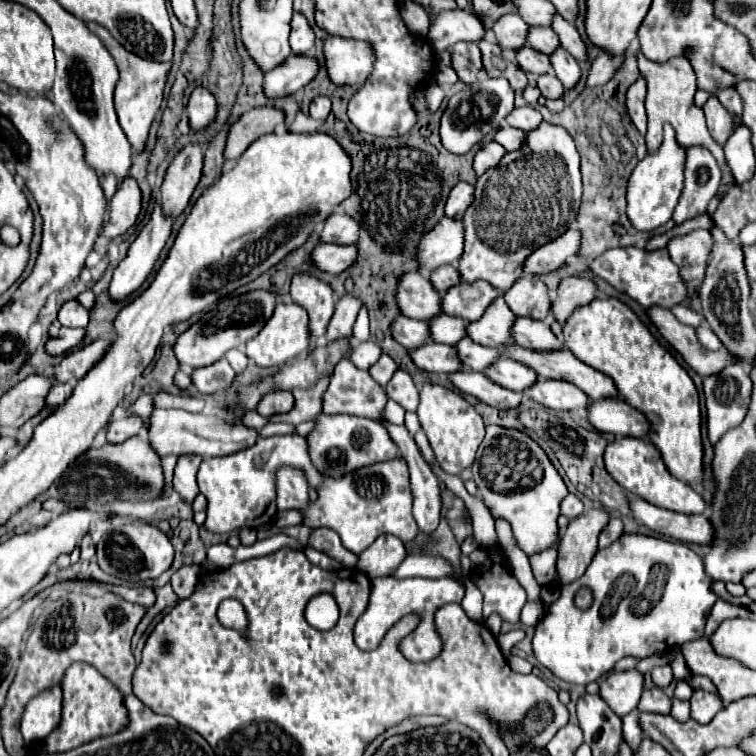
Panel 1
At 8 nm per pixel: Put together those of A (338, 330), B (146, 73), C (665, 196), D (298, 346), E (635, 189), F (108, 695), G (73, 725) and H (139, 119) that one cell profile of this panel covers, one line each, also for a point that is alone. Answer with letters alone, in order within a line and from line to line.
A
B H
C E
D
F G

